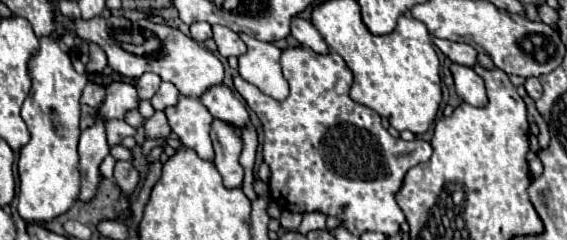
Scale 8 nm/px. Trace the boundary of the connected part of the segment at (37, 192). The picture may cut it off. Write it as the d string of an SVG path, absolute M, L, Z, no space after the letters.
M58 35L40 37L38 53L28 63L32 87L22 105L22 119L28 125L30 141L18 159L18 213L26 223L50 223L66 213L80 193L78 139L80 139L80 95L88 81L78 75L66 51L60 49Z

